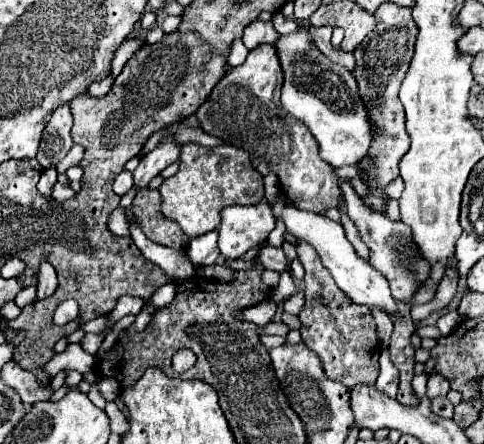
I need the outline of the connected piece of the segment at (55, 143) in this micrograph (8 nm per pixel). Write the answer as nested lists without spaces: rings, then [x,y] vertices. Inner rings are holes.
[[[65,103],[61,107],[57,107],[57,111],[51,115],[47,127],[43,129],[43,139],[39,145],[39,153],[35,157],[43,169],[59,163],[71,149],[71,145],[73,145],[71,135],[69,135],[71,125],[73,125],[73,115],[69,109],[69,103]]]

